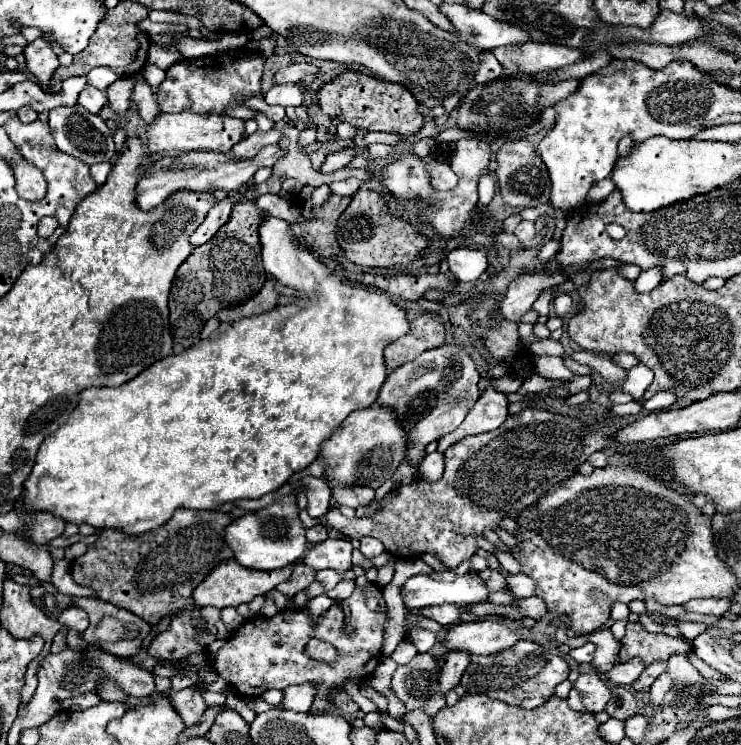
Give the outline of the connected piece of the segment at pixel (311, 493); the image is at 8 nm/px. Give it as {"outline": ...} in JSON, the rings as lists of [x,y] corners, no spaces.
{"outline":[[[304,477],[302,479],[302,485],[306,489],[306,497],[308,497],[308,507],[306,511],[310,513],[310,517],[322,517],[328,507],[330,507],[330,497],[332,497],[332,491],[328,487],[328,483],[320,477]]]}

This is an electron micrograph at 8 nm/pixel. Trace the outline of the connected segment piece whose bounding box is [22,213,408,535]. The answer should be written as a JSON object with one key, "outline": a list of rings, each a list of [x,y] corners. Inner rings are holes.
{"outline":[[[264,213],[262,223],[258,227],[258,235],[260,235],[262,263],[264,263],[266,273],[270,273],[282,285],[288,285],[300,293],[306,293],[308,301],[298,299],[294,305],[274,307],[272,311],[260,317],[246,317],[244,321],[222,323],[208,339],[200,341],[198,345],[186,349],[180,355],[168,355],[162,361],[156,361],[156,365],[150,365],[148,369],[144,369],[144,373],[140,373],[138,377],[134,377],[132,381],[124,385],[84,389],[80,393],[80,401],[76,409],[68,417],[68,423],[62,425],[48,439],[44,439],[44,443],[40,445],[36,465],[24,483],[24,495],[22,495],[22,503],[30,515],[48,511],[66,523],[74,523],[74,525],[86,523],[98,531],[118,529],[126,535],[142,535],[164,525],[176,509],[214,509],[222,503],[230,503],[238,499],[258,499],[266,493],[280,489],[296,471],[306,469],[320,455],[320,445],[342,425],[342,421],[352,411],[366,409],[376,401],[378,391],[386,379],[382,351],[388,343],[408,333],[408,319],[406,319],[404,309],[394,305],[380,291],[344,285],[336,275],[332,275],[326,269],[324,263],[320,263],[310,251],[306,251],[298,243],[298,239],[290,231],[290,225],[284,219]]]}

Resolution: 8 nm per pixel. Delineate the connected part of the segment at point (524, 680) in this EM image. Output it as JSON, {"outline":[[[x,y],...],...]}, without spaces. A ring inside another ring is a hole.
{"outline":[[[518,641],[512,649],[492,655],[472,655],[468,669],[462,675],[462,685],[468,693],[484,693],[490,699],[500,699],[508,705],[536,709],[546,697],[554,695],[554,687],[568,677],[568,663],[564,657],[554,655],[534,641]]]}

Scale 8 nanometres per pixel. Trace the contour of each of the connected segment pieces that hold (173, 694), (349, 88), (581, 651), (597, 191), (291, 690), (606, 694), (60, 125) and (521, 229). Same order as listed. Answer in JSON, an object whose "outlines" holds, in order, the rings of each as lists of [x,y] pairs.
{"outlines":[[[[186,687],[186,689],[180,689],[180,691],[170,691],[168,697],[170,697],[170,703],[176,709],[176,713],[186,723],[186,727],[194,727],[194,725],[200,723],[204,711],[206,711],[206,703],[202,699],[200,689]]],[[[344,71],[324,83],[318,91],[318,105],[334,121],[350,121],[354,127],[366,131],[386,131],[408,137],[416,133],[424,123],[424,117],[416,111],[418,103],[412,93],[408,93],[408,89],[404,89],[402,85],[386,83],[360,71]]],[[[584,645],[584,647],[572,649],[570,655],[572,655],[572,659],[576,659],[578,663],[590,663],[590,661],[594,659],[594,651],[596,651],[594,645]]],[[[610,179],[596,181],[596,183],[590,187],[590,191],[588,191],[588,201],[590,201],[590,203],[600,203],[600,201],[604,201],[614,189],[616,189],[616,187],[612,185]]],[[[313,683],[291,685],[283,691],[283,694],[284,699],[280,704],[282,709],[306,713],[316,694],[316,687]]],[[[596,671],[580,675],[578,681],[574,683],[574,689],[580,691],[584,707],[588,711],[592,711],[592,713],[604,711],[606,705],[608,705],[608,701],[612,699],[612,691],[610,691],[608,683]]],[[[80,105],[52,109],[48,125],[50,125],[52,137],[56,141],[56,147],[62,153],[68,153],[68,155],[84,161],[86,165],[94,165],[94,163],[100,163],[100,161],[110,161],[116,155],[112,133],[110,133],[108,125],[106,125],[106,121],[102,117],[98,117],[98,115],[88,113]]],[[[520,221],[520,225],[516,227],[514,235],[518,237],[518,241],[522,243],[524,249],[530,249],[530,241],[536,237],[536,229],[534,229],[534,223],[532,221]]]]}

